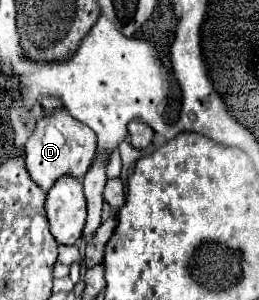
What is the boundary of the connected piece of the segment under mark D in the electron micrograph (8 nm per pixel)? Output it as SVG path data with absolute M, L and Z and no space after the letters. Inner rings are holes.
M67 109L45 111L43 117L35 121L35 129L27 139L27 145L23 145L25 167L29 171L29 177L43 191L47 191L55 183L55 179L59 179L65 173L83 177L93 163L95 149L97 149L95 133L77 119L71 119L71 115L67 115Z

